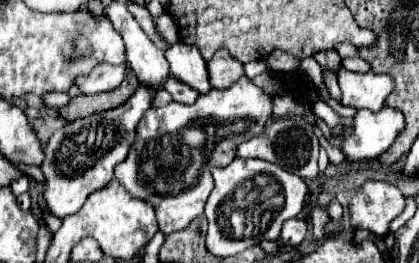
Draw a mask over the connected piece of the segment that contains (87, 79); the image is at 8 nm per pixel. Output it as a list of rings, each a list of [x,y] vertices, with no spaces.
[[[99,64],[91,70],[87,76],[77,76],[75,78],[75,88],[79,88],[79,94],[99,94],[99,92],[109,92],[117,88],[123,78],[125,78],[127,66],[111,66],[111,64]]]

